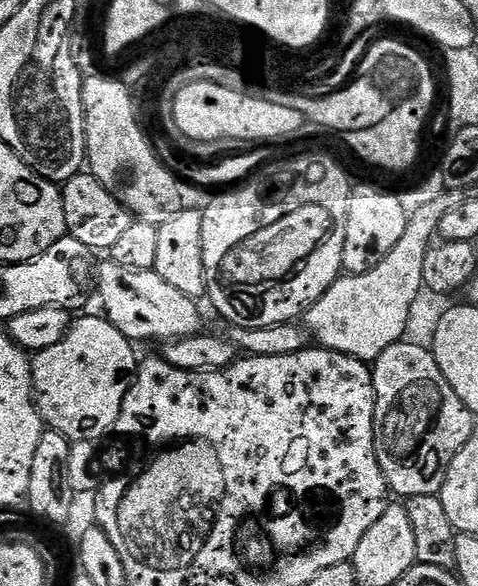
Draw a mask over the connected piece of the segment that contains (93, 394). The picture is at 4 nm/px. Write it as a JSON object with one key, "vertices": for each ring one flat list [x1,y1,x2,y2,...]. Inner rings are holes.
{"vertices":[[103,315,84,317,81,321,80,318,73,320,72,328,62,339,62,343,54,343,54,347,46,347,46,351,31,358,32,395,45,426,66,435,73,443,99,442,100,437,106,436,108,432,111,434,138,368,138,356,132,349,135,349,133,342]]}

